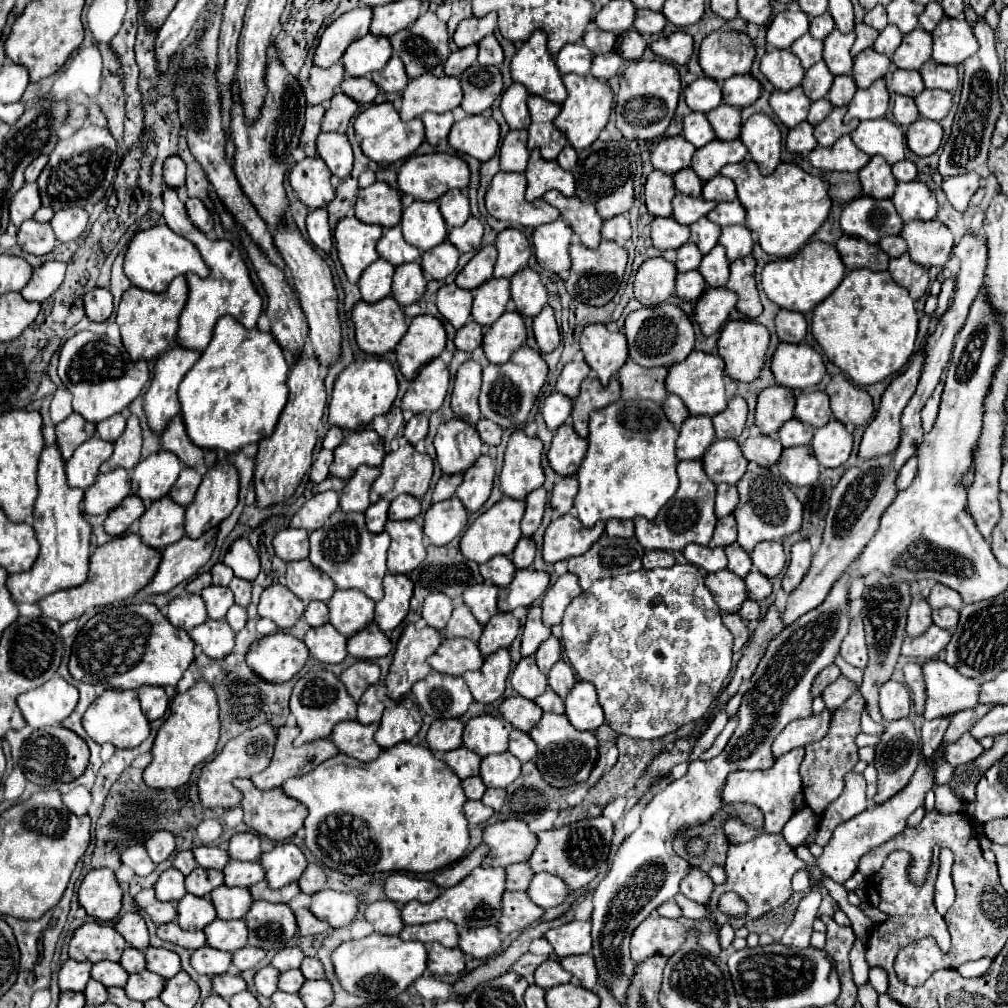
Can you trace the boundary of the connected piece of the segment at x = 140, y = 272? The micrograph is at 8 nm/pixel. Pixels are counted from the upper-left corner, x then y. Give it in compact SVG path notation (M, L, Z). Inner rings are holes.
M154 225L146 231L140 231L134 235L134 239L128 245L128 251L124 255L124 273L132 281L134 287L140 287L144 291L162 293L168 289L174 277L184 273L198 273L200 277L208 275L208 267L202 261L200 251L190 243L188 239L176 235L166 225Z

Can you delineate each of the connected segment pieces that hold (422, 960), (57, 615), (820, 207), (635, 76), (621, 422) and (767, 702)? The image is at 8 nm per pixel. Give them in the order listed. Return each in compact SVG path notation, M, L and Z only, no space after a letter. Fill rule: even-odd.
M372 933L360 941L346 941L332 953L334 971L340 985L358 997L396 997L426 971L426 947L420 941L402 941L399 936Z
M128 533L122 537L112 539L106 545L98 545L90 557L90 573L88 581L76 589L64 589L58 593L52 593L50 597L42 599L40 609L46 617L56 619L60 623L66 623L70 619L82 617L88 609L104 607L113 603L124 601L134 597L140 589L144 589L154 573L158 571L162 553L154 547L148 547L136 533Z
M754 161L726 165L722 175L736 183L738 199L746 209L746 227L758 235L760 247L772 257L794 255L826 221L830 211L830 185L820 177L804 173L798 165L780 163L776 171L764 177Z
M634 61L626 67L616 95L616 127L626 139L656 139L668 129L680 97L680 75L666 61Z
M616 401L590 413L588 453L576 473L580 491L574 507L582 525L592 527L596 521L638 515L654 519L678 489L676 439L678 427L652 401Z
M844 573L820 607L802 615L770 641L766 655L762 657L754 677L750 679L750 687L742 697L740 723L724 751L710 761L694 761L682 779L670 783L664 791L654 795L642 811L638 829L624 839L608 875L596 887L592 895L592 955L596 959L600 981L610 987L612 995L622 1005L626 1005L624 993L630 985L630 975L634 973L628 949L632 931L662 903L678 895L680 881L690 871L690 863L672 851L672 839L678 831L706 823L722 807L722 785L726 785L726 777L730 773L770 769L776 761L770 753L770 745L776 735L790 721L812 713L812 681L824 667L834 663L852 621L848 581L850 575Z

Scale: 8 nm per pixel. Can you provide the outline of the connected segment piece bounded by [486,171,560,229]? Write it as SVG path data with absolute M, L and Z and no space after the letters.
M496 173L488 193L486 193L486 209L492 217L508 221L512 225L538 227L544 223L552 223L560 217L558 209L546 205L544 199L526 201L526 175L524 173Z

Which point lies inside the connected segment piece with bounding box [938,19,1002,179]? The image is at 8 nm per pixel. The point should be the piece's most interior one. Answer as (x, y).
(967, 147)

